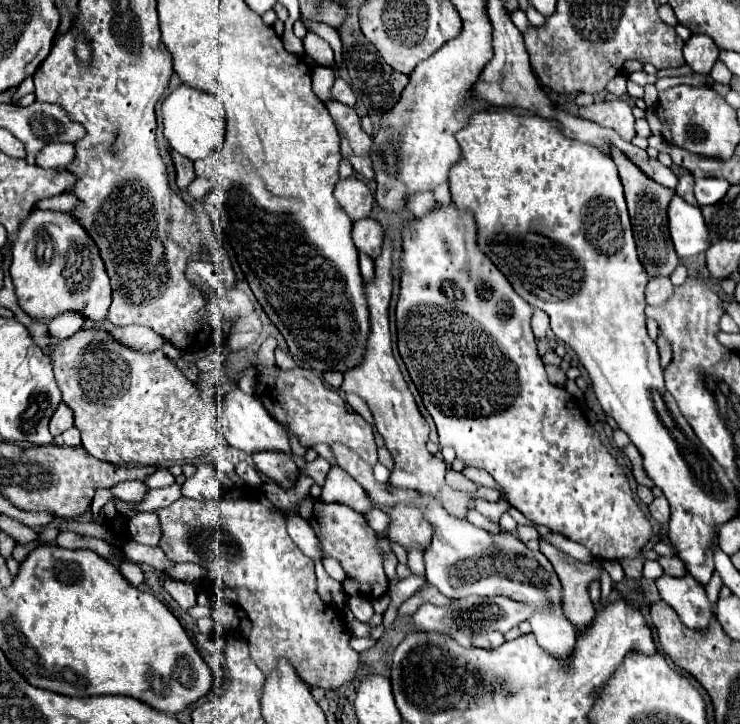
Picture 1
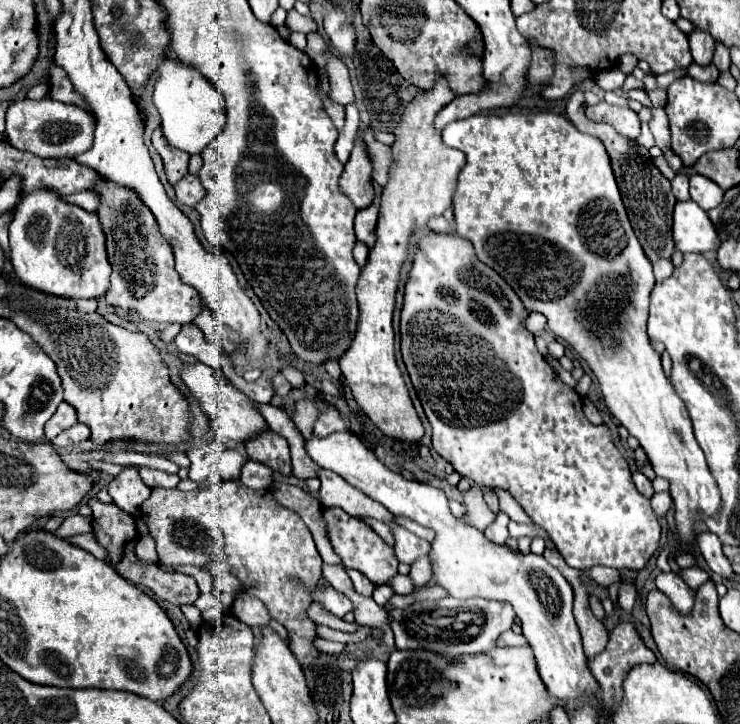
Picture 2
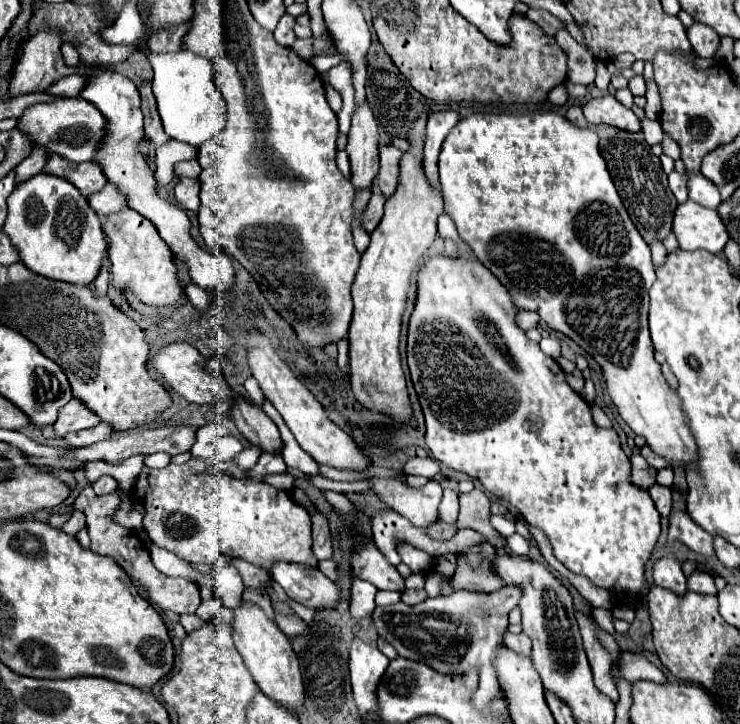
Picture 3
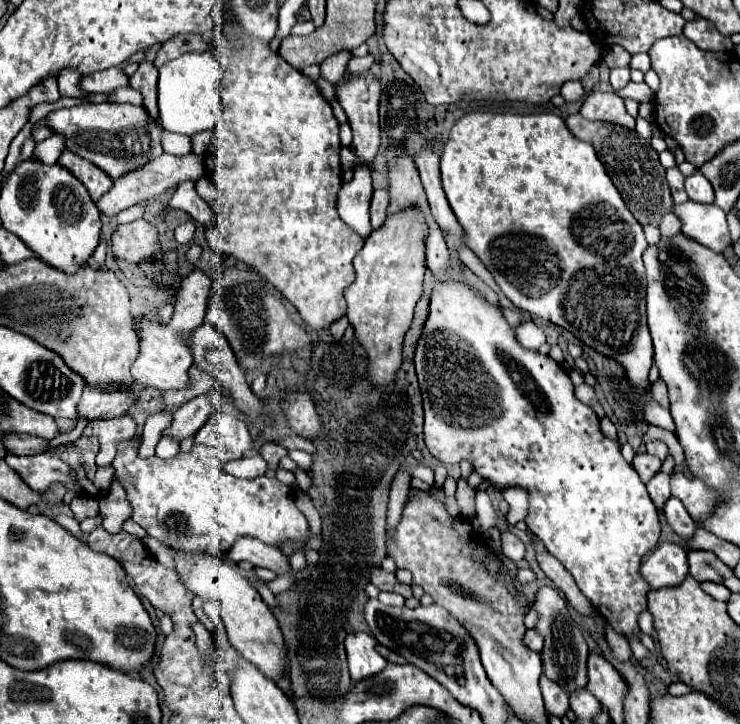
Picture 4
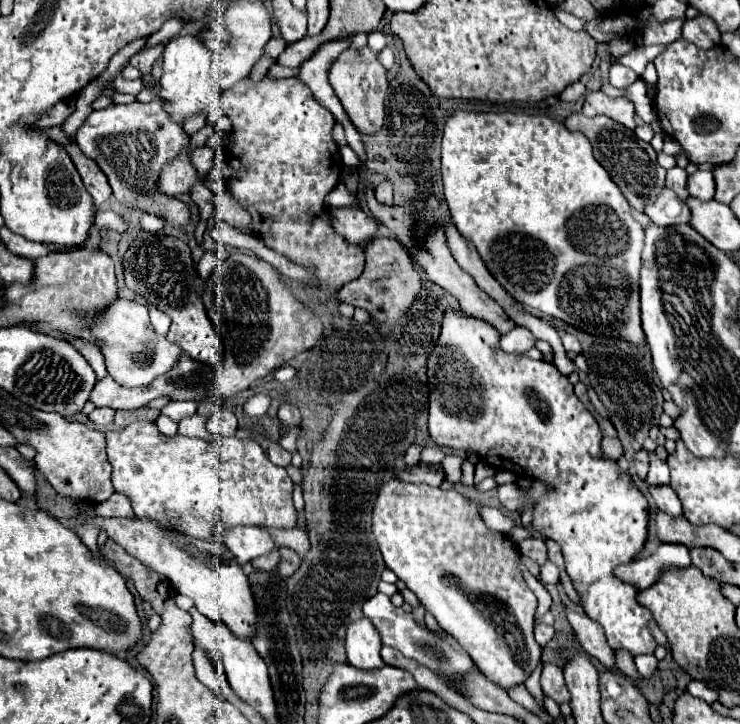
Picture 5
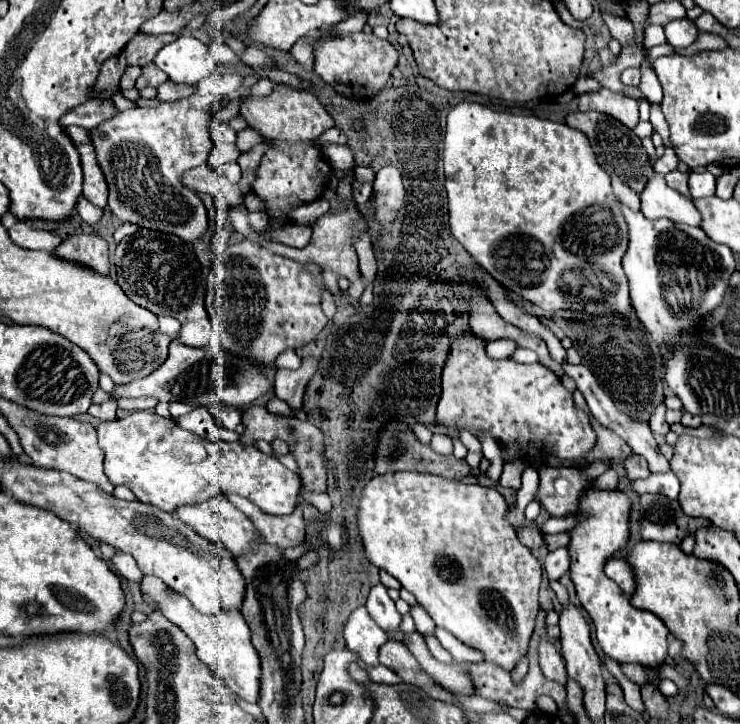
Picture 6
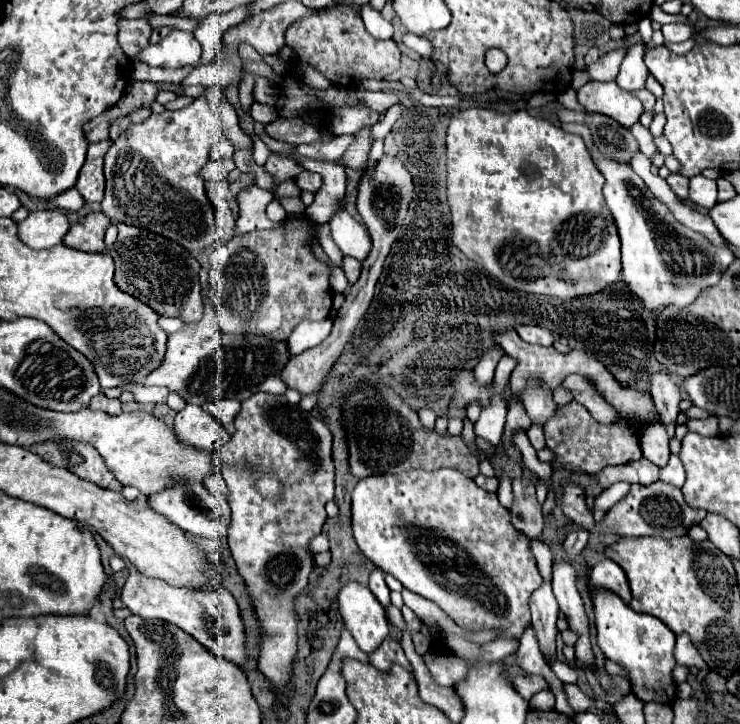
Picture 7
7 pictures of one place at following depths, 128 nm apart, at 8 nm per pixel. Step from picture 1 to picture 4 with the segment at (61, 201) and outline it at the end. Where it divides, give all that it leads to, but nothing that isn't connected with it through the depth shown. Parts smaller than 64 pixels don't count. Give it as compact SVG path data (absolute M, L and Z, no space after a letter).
M162 154L154 160L150 160L148 164L144 164L138 170L126 172L124 176L116 178L116 182L112 184L112 188L96 202L98 210L106 216L116 216L120 210L126 210L134 204L152 200L156 196L160 196L162 192L166 192L172 186L178 186L184 180L198 180L204 174L204 158L196 156L196 154L188 154L188 156L172 156L172 154Z

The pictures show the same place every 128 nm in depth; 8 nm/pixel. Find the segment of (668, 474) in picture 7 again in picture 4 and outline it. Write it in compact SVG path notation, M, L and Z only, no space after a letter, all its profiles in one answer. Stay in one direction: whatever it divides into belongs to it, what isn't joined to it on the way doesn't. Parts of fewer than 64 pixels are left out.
M670 498L670 500L666 502L666 506L664 506L664 516L666 516L666 522L672 526L672 530L674 530L680 538L688 540L688 538L694 536L694 532L696 532L696 522L690 518L690 514L686 512L684 504L682 504L678 498Z

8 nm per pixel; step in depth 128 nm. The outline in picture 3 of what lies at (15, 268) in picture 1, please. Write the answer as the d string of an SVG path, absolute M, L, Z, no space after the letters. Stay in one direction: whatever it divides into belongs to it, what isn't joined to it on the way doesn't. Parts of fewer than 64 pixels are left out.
M36 174L24 184L18 184L8 198L8 218L2 230L10 238L12 246L16 246L20 262L28 270L50 280L60 280L60 282L78 284L78 286L92 286L106 258L108 244L96 212L88 208L86 198L82 198L80 192L76 192L76 186L68 184L66 180L60 180L58 176Z

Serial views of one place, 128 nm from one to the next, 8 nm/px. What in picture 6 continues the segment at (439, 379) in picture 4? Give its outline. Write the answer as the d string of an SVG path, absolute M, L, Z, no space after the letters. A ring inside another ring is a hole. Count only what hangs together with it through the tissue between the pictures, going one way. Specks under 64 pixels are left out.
M462 332L460 336L452 338L450 354L442 366L442 394L436 408L436 422L450 428L454 434L460 434L460 430L468 430L472 434L490 434L500 446L516 446L520 460L526 464L542 462L546 454L560 460L582 462L596 444L596 432L590 426L590 416L576 408L572 392L562 386L560 378L552 370L538 362L518 364L512 358L492 360L486 356L486 340L472 332ZM590 480L578 500L578 512L586 514L584 520L568 530L570 578L574 582L580 604L596 626L600 648L618 662L638 662L642 666L658 670L668 656L668 628L656 618L656 614L634 608L630 604L630 596L620 592L620 588L604 574L606 560L628 544L632 500L620 490L598 490L592 486L594 482L596 480Z

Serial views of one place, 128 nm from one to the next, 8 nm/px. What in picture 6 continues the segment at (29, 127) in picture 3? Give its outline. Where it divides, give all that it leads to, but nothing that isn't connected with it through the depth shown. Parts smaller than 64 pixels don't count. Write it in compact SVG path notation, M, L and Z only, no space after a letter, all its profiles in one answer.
M218 64L210 76L200 80L188 98L122 110L90 130L96 160L108 182L108 206L112 214L124 222L174 234L186 242L194 242L206 232L206 208L196 192L188 192L188 188L180 186L180 176L208 162L212 152L210 104L220 100L222 94L234 94L242 86L242 80L238 68Z

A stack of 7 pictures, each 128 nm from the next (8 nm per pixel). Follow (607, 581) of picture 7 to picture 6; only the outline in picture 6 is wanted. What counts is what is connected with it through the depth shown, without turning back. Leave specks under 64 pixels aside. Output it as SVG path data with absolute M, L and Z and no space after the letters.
M612 558L612 560L608 560L604 572L606 572L606 576L612 578L624 592L632 594L632 592L636 590L636 578L634 578L634 572L632 572L630 564L626 564L626 560L622 560L622 558Z

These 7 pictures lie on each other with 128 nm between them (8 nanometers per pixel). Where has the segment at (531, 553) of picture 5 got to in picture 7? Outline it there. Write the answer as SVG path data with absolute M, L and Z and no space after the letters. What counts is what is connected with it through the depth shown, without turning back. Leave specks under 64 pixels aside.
M520 478L512 482L512 492L514 492L514 502L510 506L512 526L530 540L538 538L544 528L544 518L540 504L536 502L536 488L528 484L524 478Z

